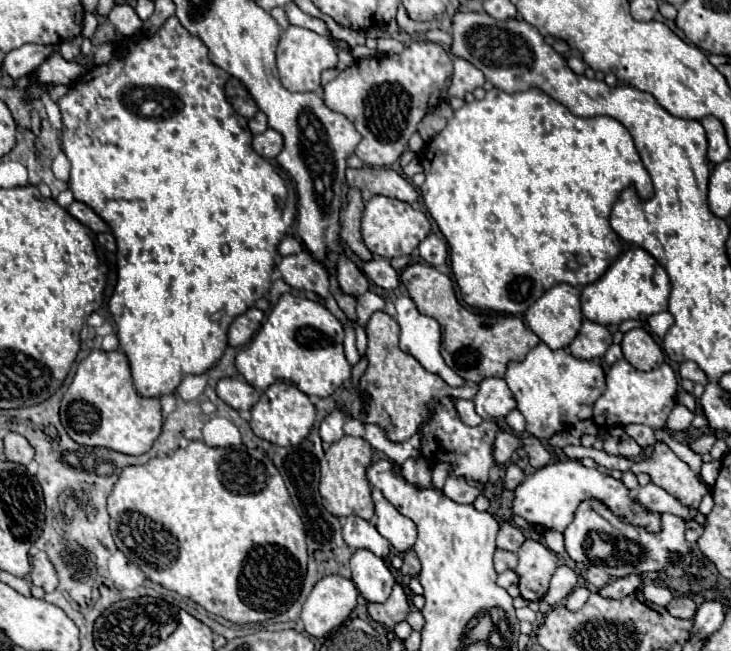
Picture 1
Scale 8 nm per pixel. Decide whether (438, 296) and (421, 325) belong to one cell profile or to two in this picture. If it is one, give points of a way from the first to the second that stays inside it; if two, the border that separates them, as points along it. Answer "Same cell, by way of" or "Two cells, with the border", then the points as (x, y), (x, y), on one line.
Two cells, with the border (405, 293), (411, 297), (411, 300), (413, 300), (421, 314), (435, 318), (440, 326)

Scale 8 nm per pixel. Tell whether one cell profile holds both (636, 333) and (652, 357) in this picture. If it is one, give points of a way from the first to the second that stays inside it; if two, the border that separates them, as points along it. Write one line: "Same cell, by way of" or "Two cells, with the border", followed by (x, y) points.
Same cell, by way of (646, 350)

